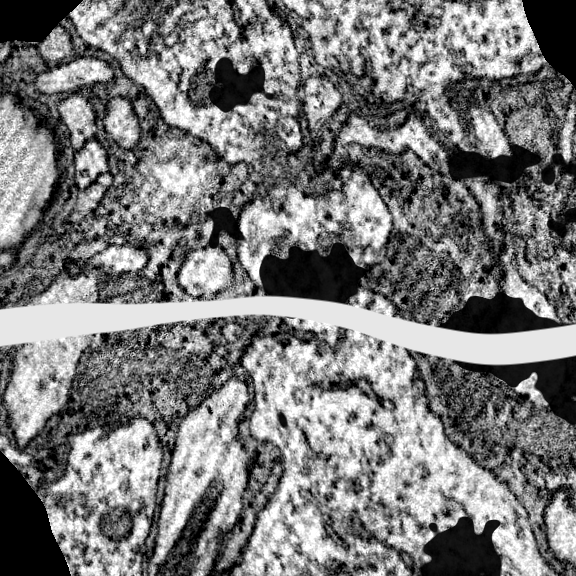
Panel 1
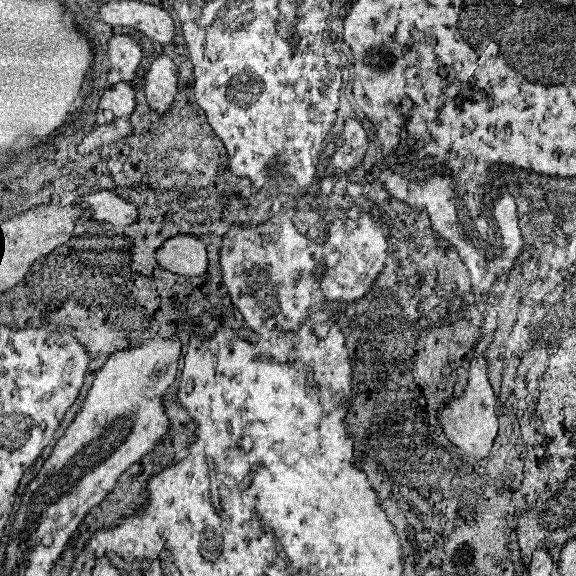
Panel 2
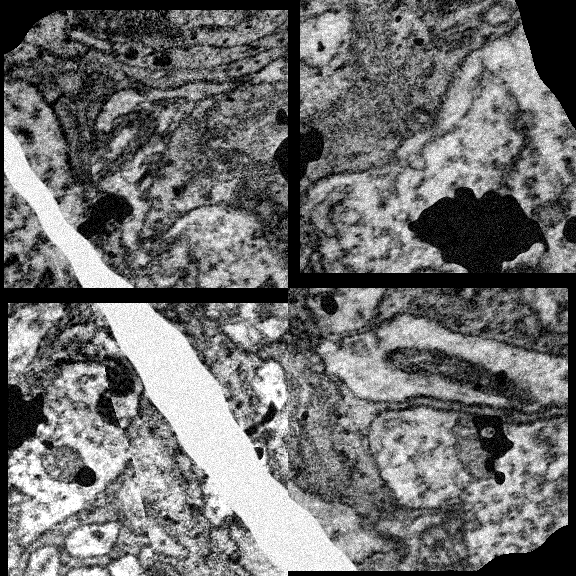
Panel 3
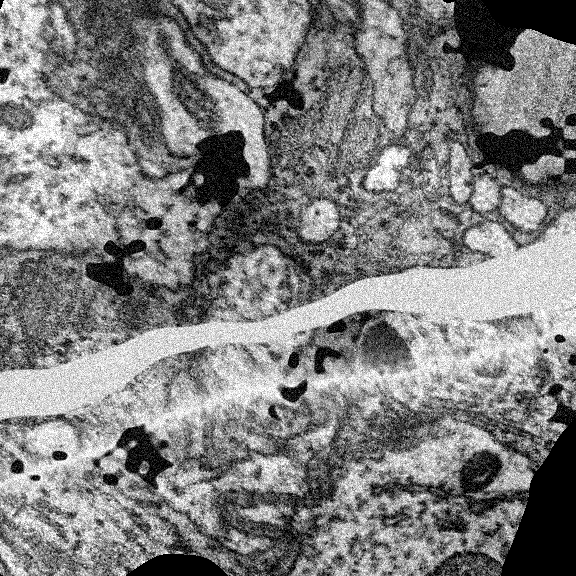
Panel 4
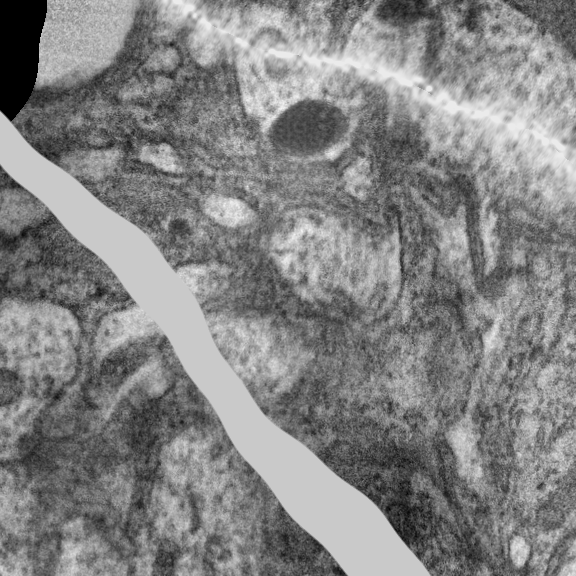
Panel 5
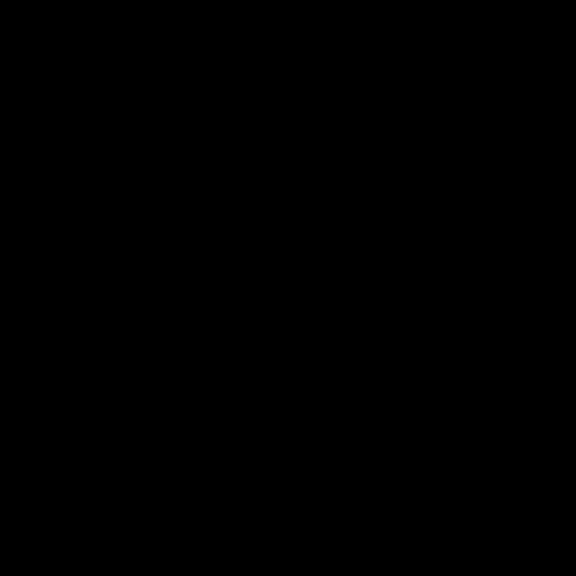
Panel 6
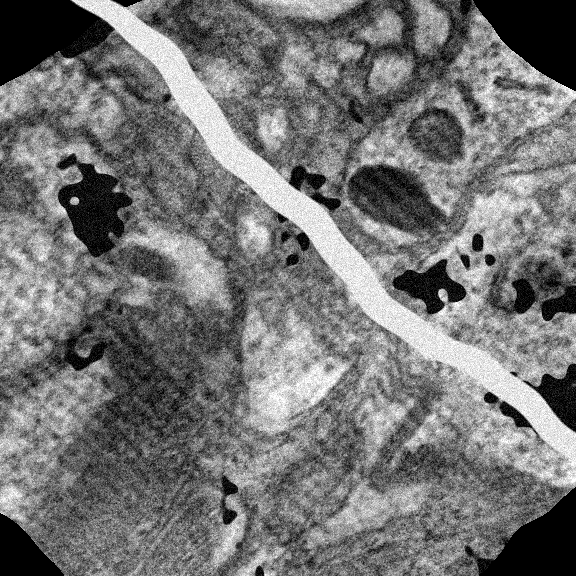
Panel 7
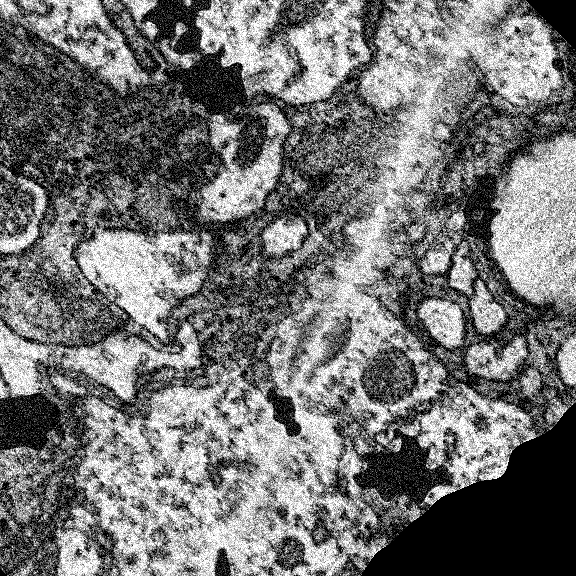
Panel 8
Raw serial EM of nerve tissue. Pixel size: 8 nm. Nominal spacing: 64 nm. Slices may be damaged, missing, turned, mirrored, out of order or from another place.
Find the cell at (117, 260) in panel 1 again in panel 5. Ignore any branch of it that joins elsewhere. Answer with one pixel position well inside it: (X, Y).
(163, 155)

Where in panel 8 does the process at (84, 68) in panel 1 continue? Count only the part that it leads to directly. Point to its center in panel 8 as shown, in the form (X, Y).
(499, 360)

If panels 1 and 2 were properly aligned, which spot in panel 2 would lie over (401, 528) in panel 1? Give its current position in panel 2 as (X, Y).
(287, 512)

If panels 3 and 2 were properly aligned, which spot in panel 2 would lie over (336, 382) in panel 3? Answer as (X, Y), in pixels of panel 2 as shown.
(140, 334)

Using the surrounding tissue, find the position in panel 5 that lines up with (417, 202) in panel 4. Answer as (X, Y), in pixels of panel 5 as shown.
(177, 120)

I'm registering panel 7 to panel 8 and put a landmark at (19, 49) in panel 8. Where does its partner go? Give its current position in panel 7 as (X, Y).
(54, 486)

